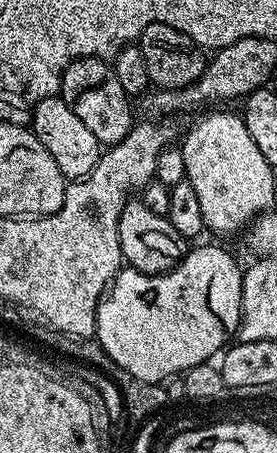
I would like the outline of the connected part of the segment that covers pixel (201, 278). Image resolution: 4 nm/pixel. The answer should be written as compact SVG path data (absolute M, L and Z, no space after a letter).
M194 246L192 250L190 250L189 254L182 259L181 264L178 267L174 267L171 271L166 271L164 275L145 275L141 271L135 270L134 267L126 266L124 269L117 272L112 283L109 284L101 300L101 304L97 306L97 330L95 332L96 342L100 343L102 349L104 349L111 357L114 368L125 371L131 377L135 377L144 383L160 384L162 381L171 378L173 375L180 375L189 371L195 365L210 362L210 360L214 358L212 355L215 354L214 356L216 356L218 352L220 352L222 348L224 348L226 344L236 336L237 326L241 323L242 274L242 264L237 264L236 261L233 260L232 253L224 251L221 247Z

